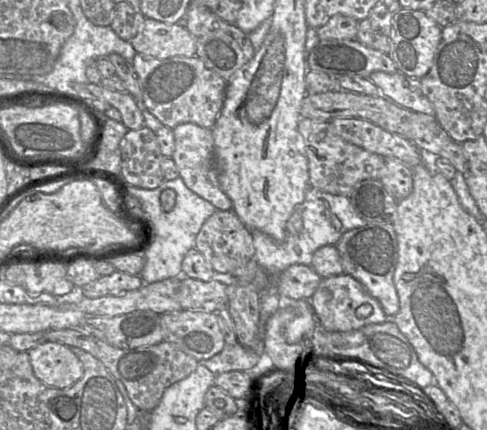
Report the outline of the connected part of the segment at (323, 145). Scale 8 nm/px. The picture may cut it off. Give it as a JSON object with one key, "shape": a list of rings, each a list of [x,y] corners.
{"shape":[[[301,118],[298,131],[305,143],[309,186],[335,195],[349,196],[356,183],[384,175],[385,158],[346,141],[334,131],[331,120]]]}

